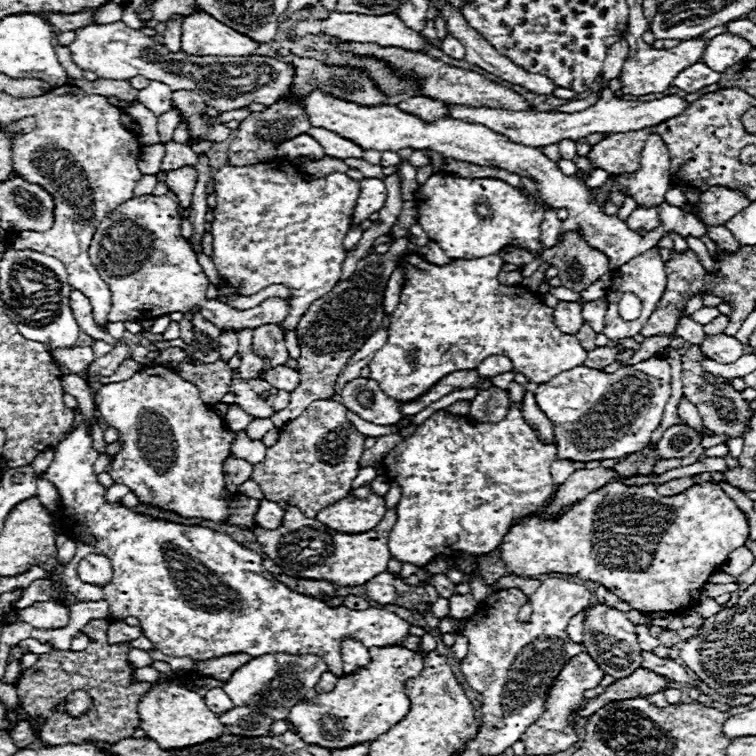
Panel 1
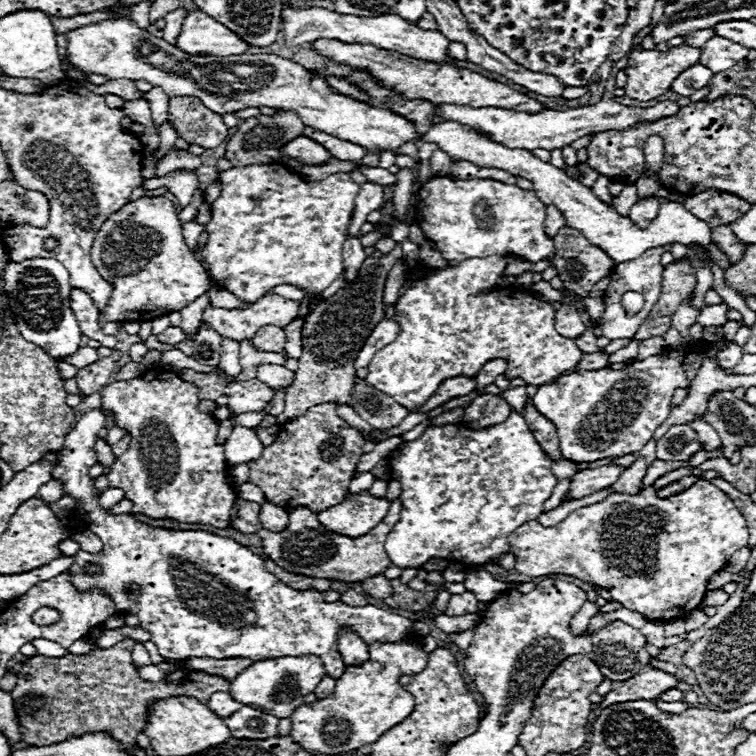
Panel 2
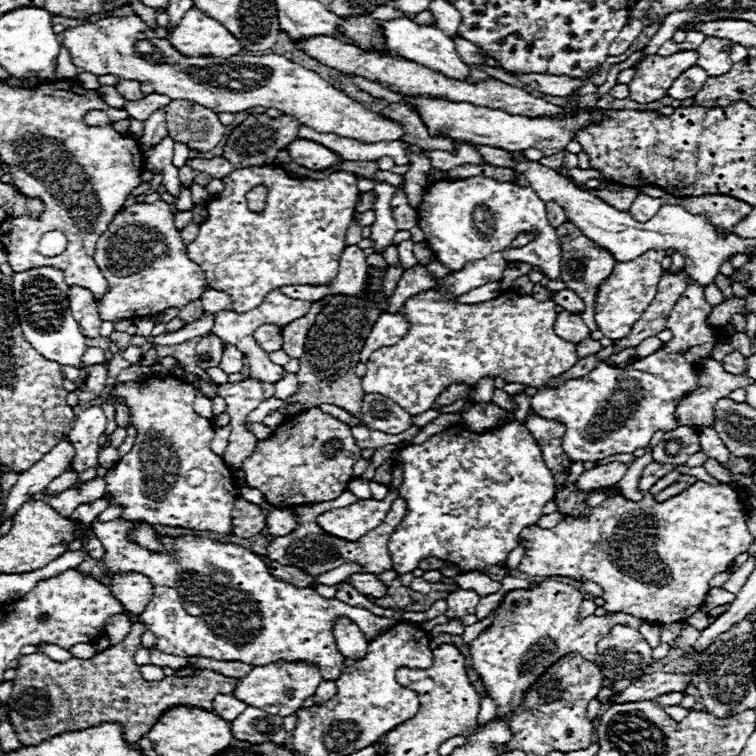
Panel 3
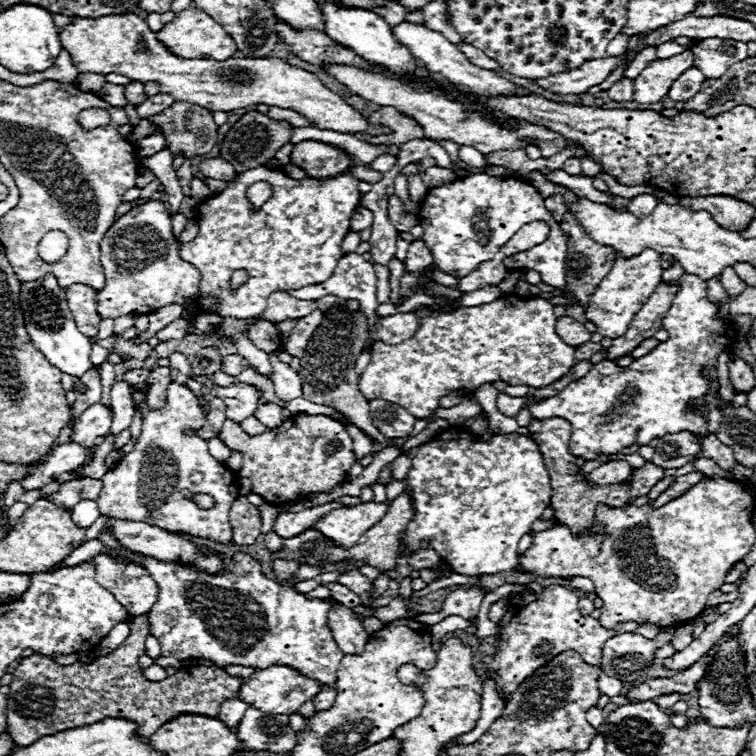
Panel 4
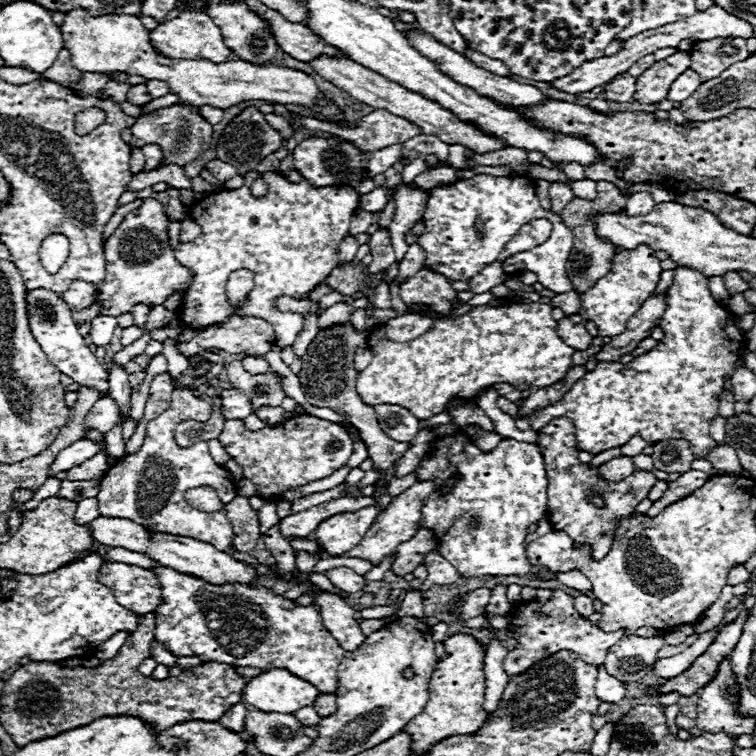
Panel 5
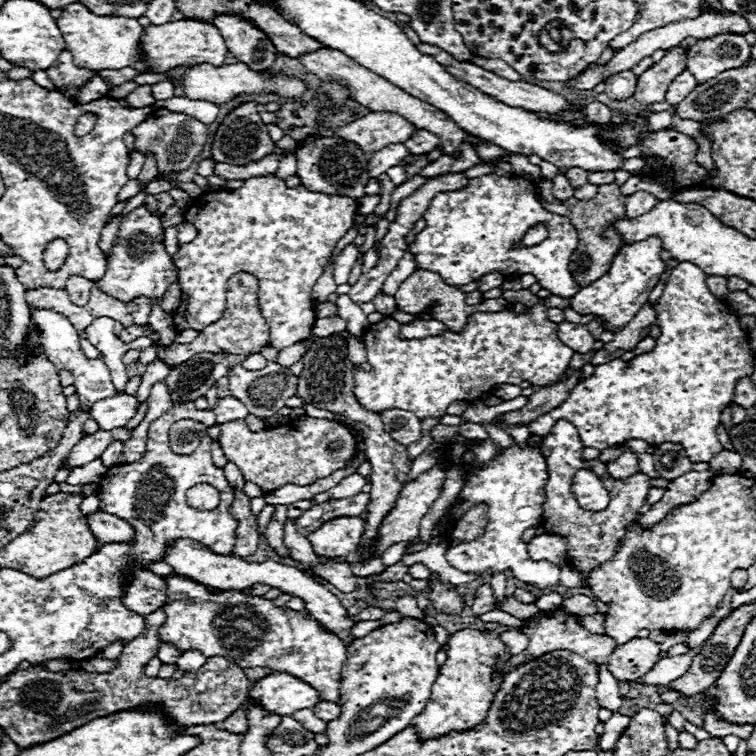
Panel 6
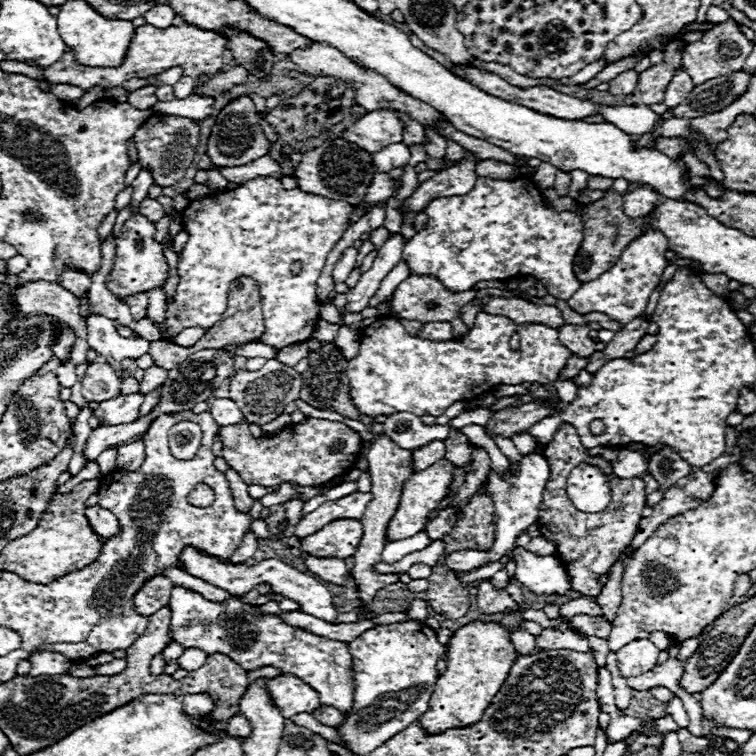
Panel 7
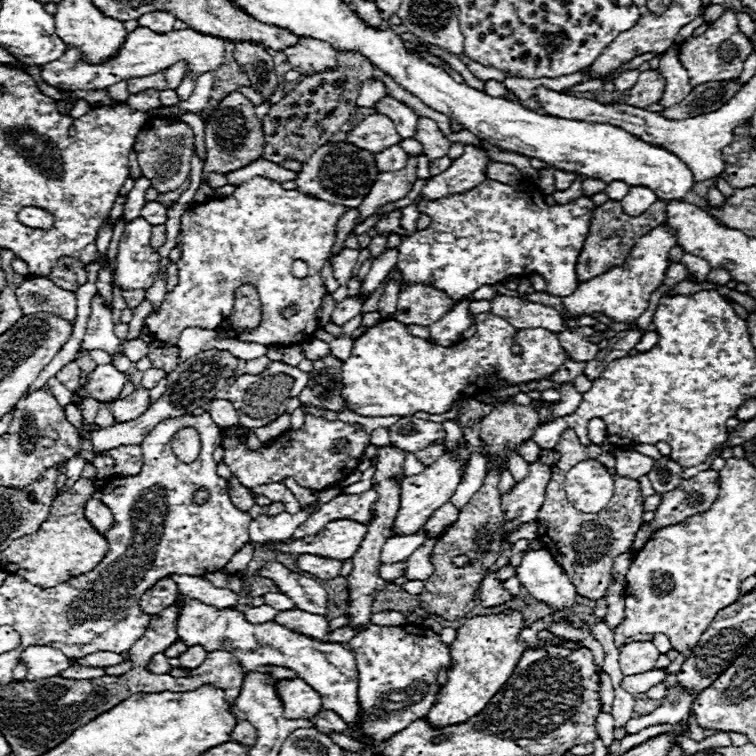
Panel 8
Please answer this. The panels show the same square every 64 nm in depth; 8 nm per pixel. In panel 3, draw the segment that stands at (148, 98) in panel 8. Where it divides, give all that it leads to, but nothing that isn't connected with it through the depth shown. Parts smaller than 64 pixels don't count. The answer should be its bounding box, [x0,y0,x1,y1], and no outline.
[114,80,144,100]

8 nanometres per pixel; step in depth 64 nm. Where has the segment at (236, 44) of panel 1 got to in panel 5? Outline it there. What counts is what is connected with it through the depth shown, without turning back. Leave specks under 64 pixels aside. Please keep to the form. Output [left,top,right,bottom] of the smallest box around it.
[150,10,232,64]

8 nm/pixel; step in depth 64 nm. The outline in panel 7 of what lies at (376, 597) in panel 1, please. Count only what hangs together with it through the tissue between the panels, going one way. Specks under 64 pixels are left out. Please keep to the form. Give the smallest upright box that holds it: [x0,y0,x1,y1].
[304,556,352,586]

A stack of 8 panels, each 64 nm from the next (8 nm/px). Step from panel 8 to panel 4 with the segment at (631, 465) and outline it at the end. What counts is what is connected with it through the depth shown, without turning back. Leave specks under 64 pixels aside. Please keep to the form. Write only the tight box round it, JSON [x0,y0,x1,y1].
[586,460,632,486]

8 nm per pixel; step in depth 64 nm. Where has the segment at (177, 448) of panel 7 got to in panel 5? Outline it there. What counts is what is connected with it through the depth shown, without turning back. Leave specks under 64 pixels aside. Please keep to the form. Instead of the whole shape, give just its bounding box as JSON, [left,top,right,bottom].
[174,396,224,447]

